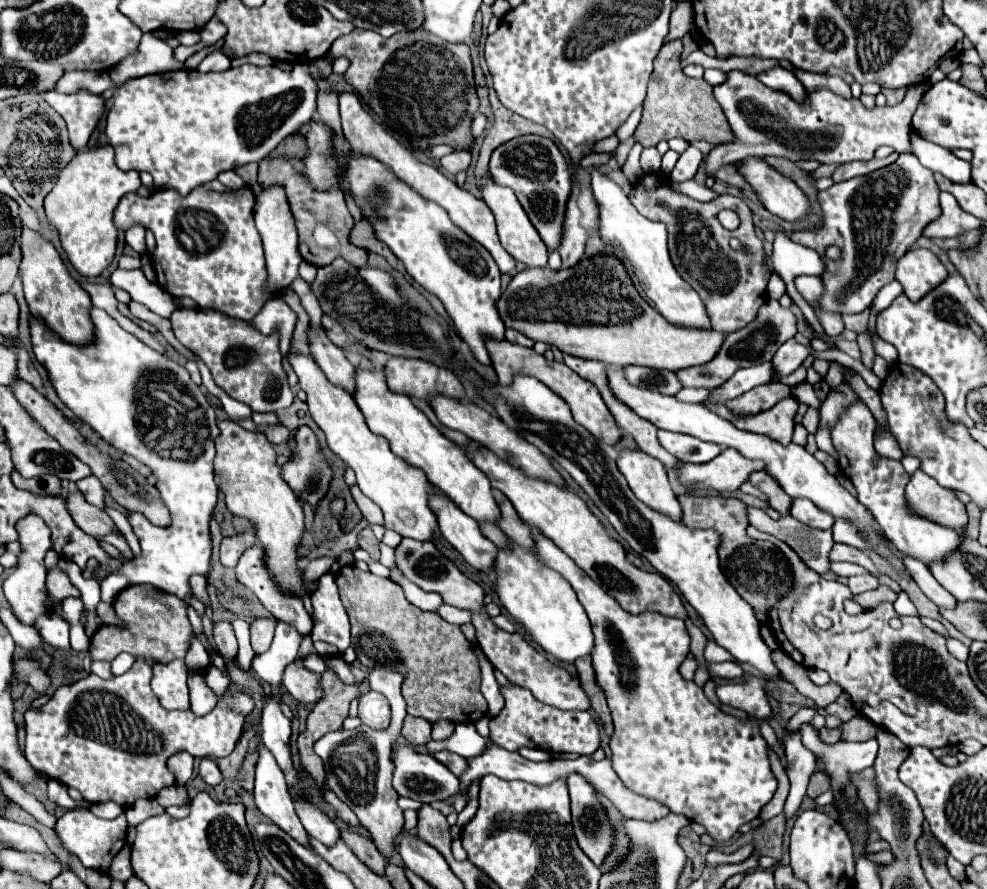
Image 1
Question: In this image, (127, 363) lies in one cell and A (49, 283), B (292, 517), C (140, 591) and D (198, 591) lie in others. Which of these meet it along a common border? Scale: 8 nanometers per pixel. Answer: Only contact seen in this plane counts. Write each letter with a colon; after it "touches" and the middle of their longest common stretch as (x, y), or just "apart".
A: touches (62, 338)
B: touches (213, 467)
C: touches (154, 587)
D: touches (189, 577)

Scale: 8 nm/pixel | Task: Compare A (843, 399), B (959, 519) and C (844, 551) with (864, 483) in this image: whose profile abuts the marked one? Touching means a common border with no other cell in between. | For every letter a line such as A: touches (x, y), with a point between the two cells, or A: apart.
A: touches (834, 426)
B: touches (923, 517)
C: apart

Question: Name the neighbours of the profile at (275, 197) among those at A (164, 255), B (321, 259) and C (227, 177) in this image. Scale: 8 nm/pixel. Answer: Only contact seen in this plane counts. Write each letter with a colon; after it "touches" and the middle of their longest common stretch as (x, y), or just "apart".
A: touches (262, 247)
B: touches (291, 212)
C: apart

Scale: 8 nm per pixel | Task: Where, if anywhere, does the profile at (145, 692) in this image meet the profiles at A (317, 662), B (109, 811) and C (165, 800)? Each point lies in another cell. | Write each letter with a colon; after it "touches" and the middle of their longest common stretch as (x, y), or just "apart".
A: apart
B: touches (109, 801)
C: touches (164, 787)

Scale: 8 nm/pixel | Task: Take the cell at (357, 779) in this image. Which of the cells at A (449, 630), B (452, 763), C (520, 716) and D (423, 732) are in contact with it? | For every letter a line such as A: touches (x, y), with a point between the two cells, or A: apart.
A: touches (402, 695)
B: apart
C: apart
D: touches (402, 725)

